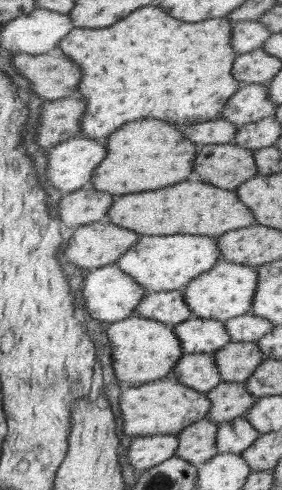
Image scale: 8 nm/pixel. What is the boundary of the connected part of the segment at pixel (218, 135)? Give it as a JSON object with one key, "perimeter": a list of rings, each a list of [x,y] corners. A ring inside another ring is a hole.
{"perimeter":[[[215,118],[213,121],[202,122],[201,124],[187,124],[181,127],[181,131],[185,138],[200,148],[205,145],[233,142],[238,128],[239,126],[231,124],[228,120]]]}

